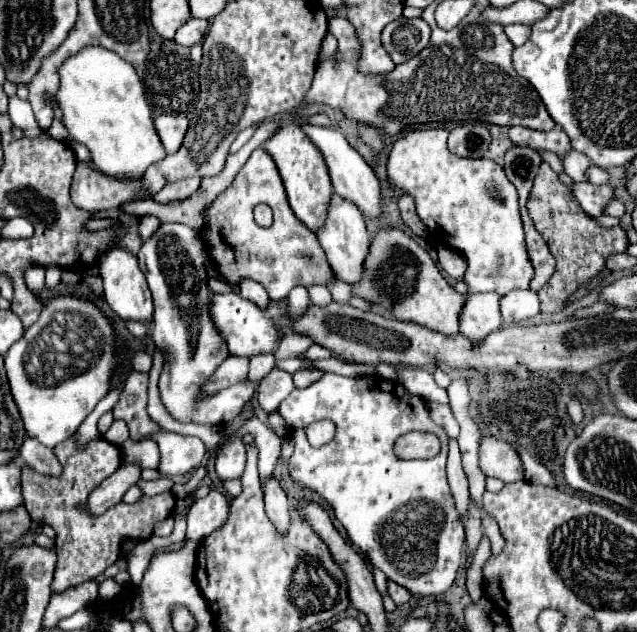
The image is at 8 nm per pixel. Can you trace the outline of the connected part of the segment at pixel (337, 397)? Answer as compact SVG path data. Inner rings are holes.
M324 373L320 381L312 383L310 387L306 389L294 389L278 407L278 413L286 419L286 423L294 429L292 431L292 437L294 437L294 453L290 457L290 475L296 483L300 483L302 487L308 487L312 491L316 491L320 497L324 497L332 509L334 509L334 515L336 519L344 525L350 541L360 547L360 551L366 555L366 559L370 559L370 563L374 567L378 567L380 571L384 571L384 575L388 579L392 579L394 583L406 587L410 593L414 595L440 595L444 593L452 583L454 583L454 577L456 577L456 571L460 567L460 551L462 551L462 543L464 543L464 529L462 529L462 523L458 519L458 513L456 513L456 507L454 507L454 497L450 493L450 487L448 487L448 481L446 481L446 457L448 457L448 435L446 435L442 427L438 427L436 423L432 423L430 415L428 415L428 407L422 407L426 405L418 395L412 395L404 389L404 385L396 383L396 381L388 381L388 379L382 379L378 375L364 375L364 377L342 377L342 375L336 375L336 373ZM318 419L330 419L334 421L336 425L336 437L320 447L320 449L314 449L308 439L306 439L306 433L304 433L304 427L310 425L312 421L318 421ZM408 431L426 431L426 433L434 433L438 439L440 439L440 453L432 459L424 459L424 461L404 461L404 459L398 459L392 451L392 445L396 441L396 433L408 433Z

